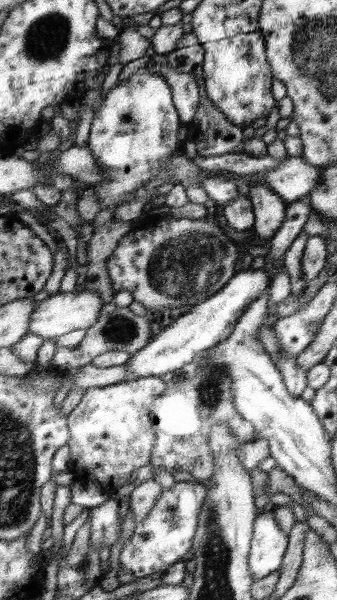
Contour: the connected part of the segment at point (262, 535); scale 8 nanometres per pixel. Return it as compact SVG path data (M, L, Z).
M273 508L260 511L255 519L254 542L250 554L250 568L257 580L274 574L282 565L289 538L282 531Z

